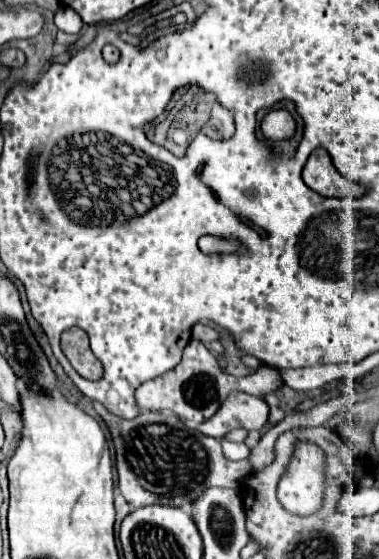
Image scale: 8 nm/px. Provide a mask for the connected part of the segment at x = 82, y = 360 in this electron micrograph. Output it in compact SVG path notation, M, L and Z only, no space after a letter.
M69 328L61 334L63 354L69 358L71 366L87 380L99 380L103 376L103 366L89 348L89 338L81 328Z

